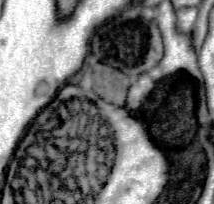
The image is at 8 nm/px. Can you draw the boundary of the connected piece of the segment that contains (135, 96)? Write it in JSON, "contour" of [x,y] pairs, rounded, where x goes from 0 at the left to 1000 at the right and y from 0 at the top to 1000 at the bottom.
{"contour":[[[659,363],[659,373],[612,412],[612,431],[603,431],[584,529],[593,529],[603,549],[640,549],[650,520],[668,510],[668,490],[715,451],[715,431],[724,431],[724,402],[706,392],[706,373],[696,373],[696,363]]]}

